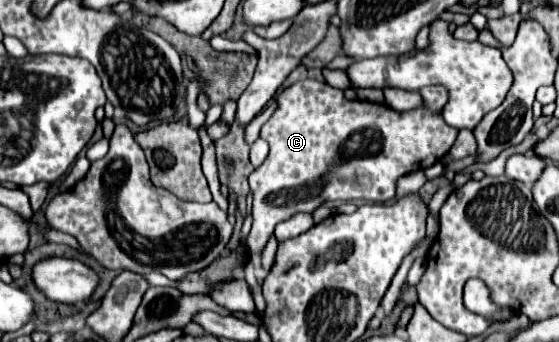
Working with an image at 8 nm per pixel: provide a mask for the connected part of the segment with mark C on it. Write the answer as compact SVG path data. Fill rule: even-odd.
M302 80L280 94L276 94L276 110L268 118L268 122L260 128L260 138L270 144L270 154L262 166L258 166L250 174L250 190L254 196L252 202L252 230L240 242L236 250L222 252L210 266L186 274L182 280L172 282L160 274L148 274L150 286L174 286L184 294L204 294L210 296L218 284L234 280L234 268L244 266L252 256L262 254L268 244L274 226L292 218L296 212L314 212L320 204L328 200L368 200L368 202L388 202L396 196L396 182L400 176L410 174L414 170L424 170L446 156L452 148L458 130L448 126L440 112L448 100L448 90L444 86L428 86L420 90L426 108L410 110L410 112L394 112L390 106L380 106L362 100L348 100L340 88L334 88L326 82L318 80Z

